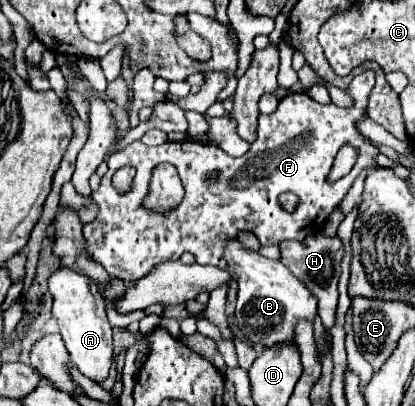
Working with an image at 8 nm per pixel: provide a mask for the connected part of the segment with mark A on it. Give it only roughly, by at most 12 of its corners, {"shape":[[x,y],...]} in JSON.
{"shape":[[59,267],[51,313],[71,361],[91,381],[109,375],[105,299],[91,277]]}

